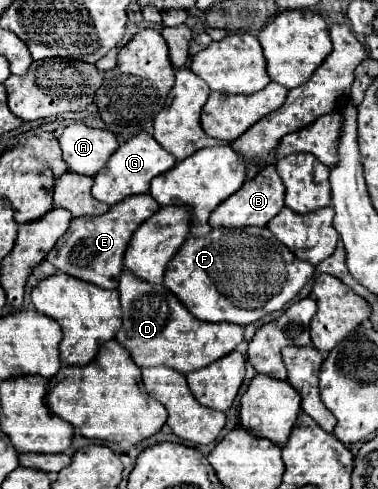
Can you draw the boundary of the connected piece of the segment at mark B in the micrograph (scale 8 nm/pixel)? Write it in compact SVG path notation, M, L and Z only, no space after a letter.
M267 165L261 169L253 179L245 181L245 185L233 193L229 199L225 199L209 217L211 227L249 227L257 225L263 227L267 225L283 207L283 197L285 197L285 185L281 177L277 175L273 165Z

